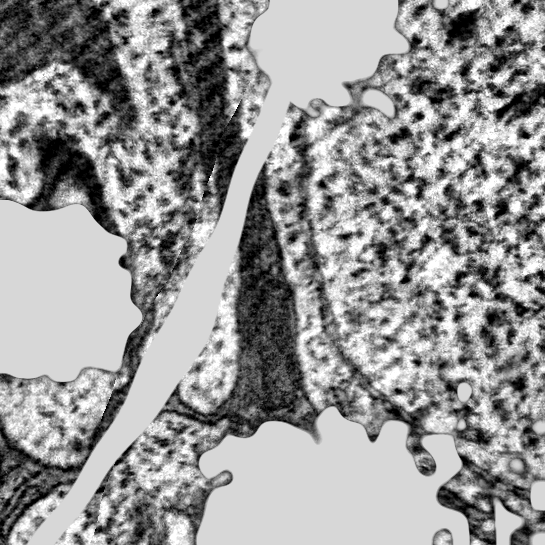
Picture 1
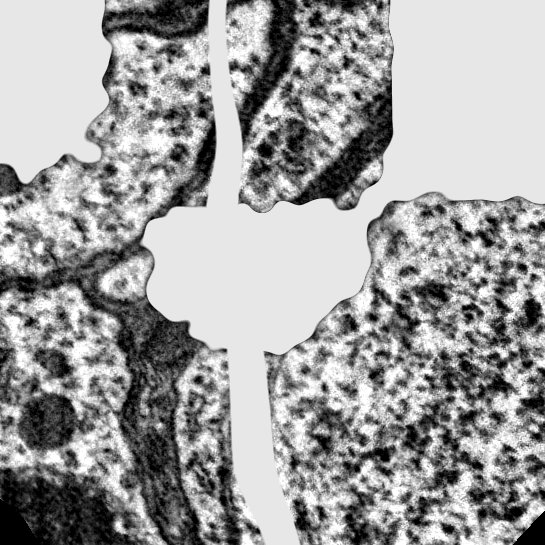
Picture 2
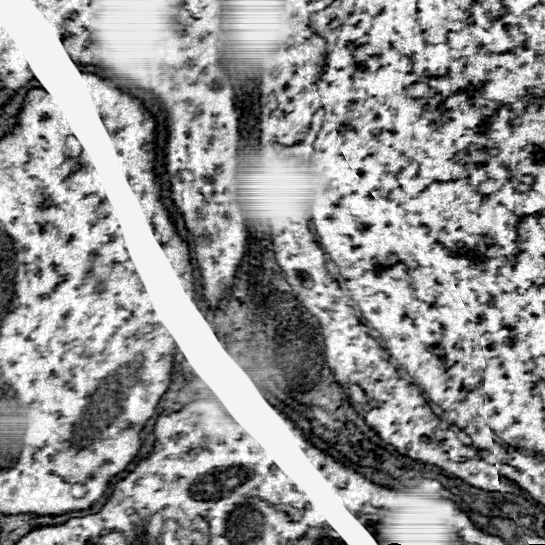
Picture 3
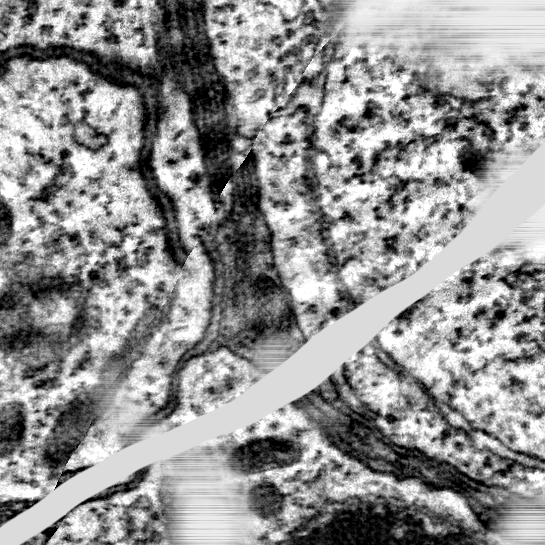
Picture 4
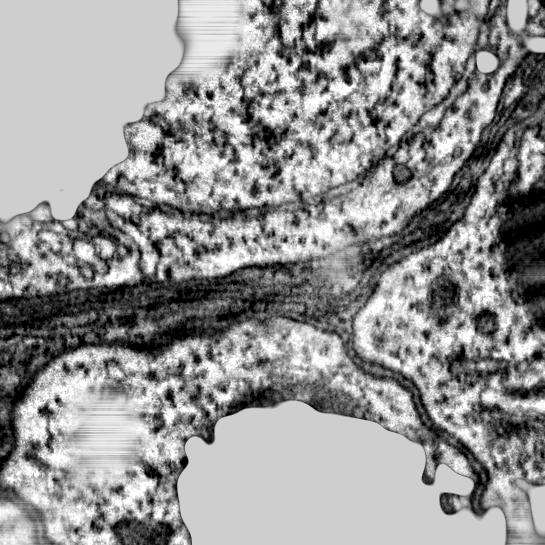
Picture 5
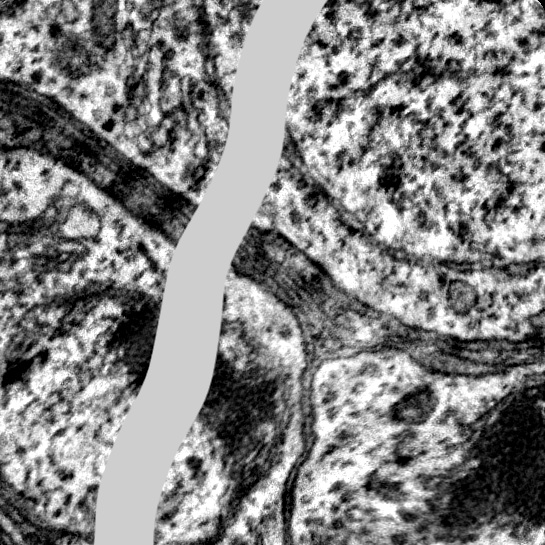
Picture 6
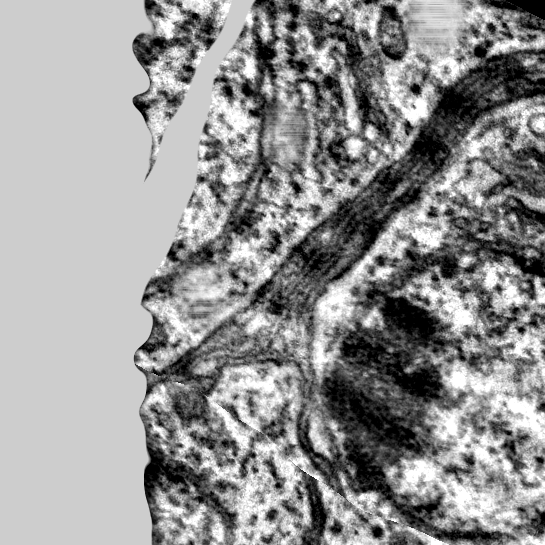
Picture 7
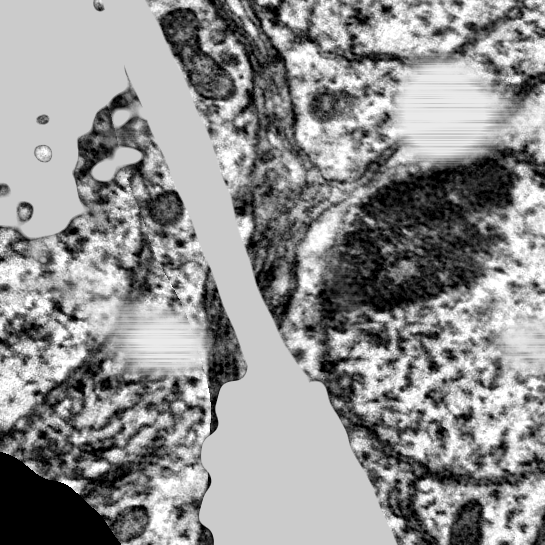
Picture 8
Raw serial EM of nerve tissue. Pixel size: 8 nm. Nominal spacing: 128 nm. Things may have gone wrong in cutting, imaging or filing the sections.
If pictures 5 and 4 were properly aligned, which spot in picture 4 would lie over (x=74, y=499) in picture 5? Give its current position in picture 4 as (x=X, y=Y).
(x=7, y=111)

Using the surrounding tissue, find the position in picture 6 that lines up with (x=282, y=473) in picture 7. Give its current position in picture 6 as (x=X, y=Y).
(x=322, y=471)

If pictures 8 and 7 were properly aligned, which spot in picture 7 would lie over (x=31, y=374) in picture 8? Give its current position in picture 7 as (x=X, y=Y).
(x=193, y=51)

